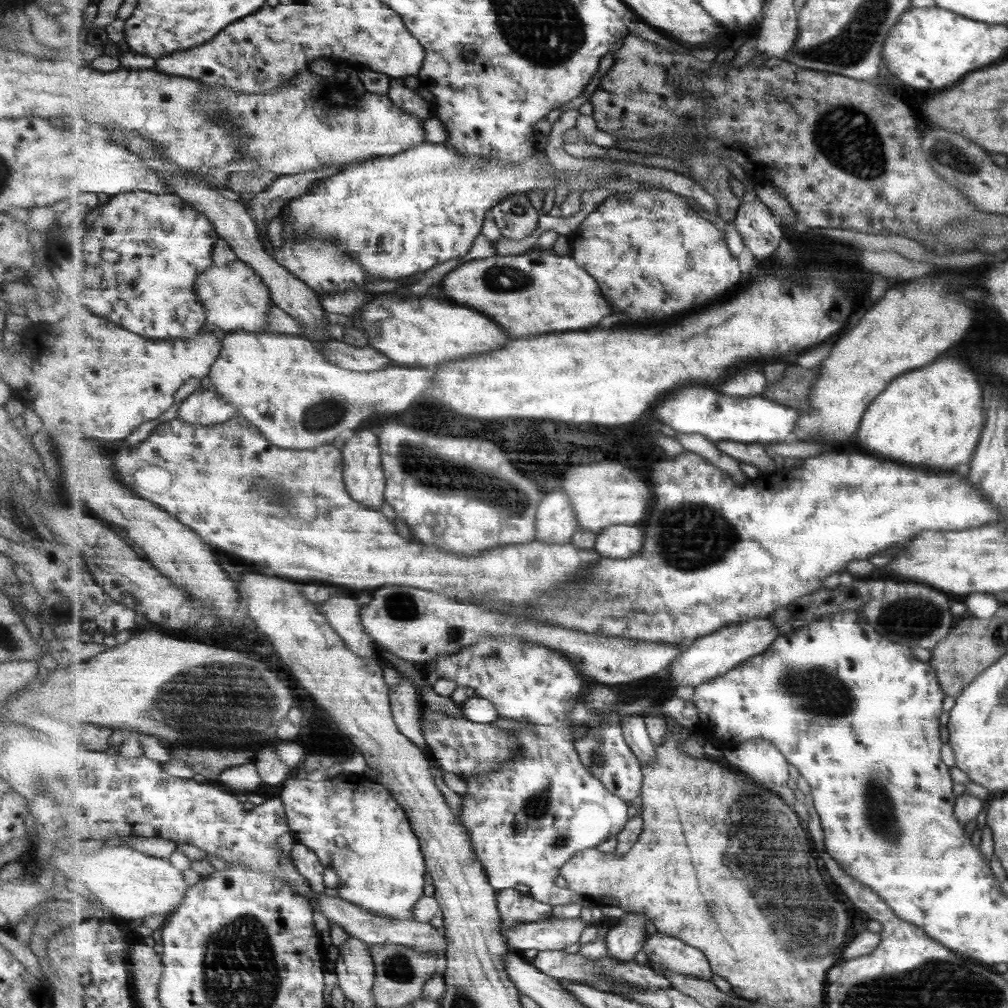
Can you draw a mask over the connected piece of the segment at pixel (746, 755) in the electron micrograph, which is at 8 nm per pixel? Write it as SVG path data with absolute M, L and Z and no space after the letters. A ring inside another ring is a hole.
M763 738L748 740L734 750L724 751L721 760L771 791L785 786L795 774L786 756L771 741Z

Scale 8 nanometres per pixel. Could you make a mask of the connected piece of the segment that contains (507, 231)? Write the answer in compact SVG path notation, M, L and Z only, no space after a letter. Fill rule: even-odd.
M526 193L508 196L490 208L488 216L499 225L505 238L525 240L533 236L539 226L539 209L533 208Z

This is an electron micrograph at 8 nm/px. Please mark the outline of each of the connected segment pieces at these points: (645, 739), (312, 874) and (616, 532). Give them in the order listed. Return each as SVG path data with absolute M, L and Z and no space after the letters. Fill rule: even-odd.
M643 714L634 715L623 721L623 732L627 745L637 755L643 764L654 764L657 758L657 748L647 732L647 724Z
M295 842L291 850L291 857L296 869L304 877L307 877L309 884L312 884L313 890L321 894L326 887L324 883L326 868L317 854L315 854L315 851L305 846L305 844Z
M622 524L605 528L598 535L595 549L601 557L630 559L642 551L646 540L640 526Z

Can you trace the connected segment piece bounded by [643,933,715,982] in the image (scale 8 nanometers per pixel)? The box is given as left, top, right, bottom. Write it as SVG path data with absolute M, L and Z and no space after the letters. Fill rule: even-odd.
M663 933L649 935L643 952L650 960L650 966L657 965L659 969L669 969L671 973L693 976L709 982L715 978L707 956L678 937Z

